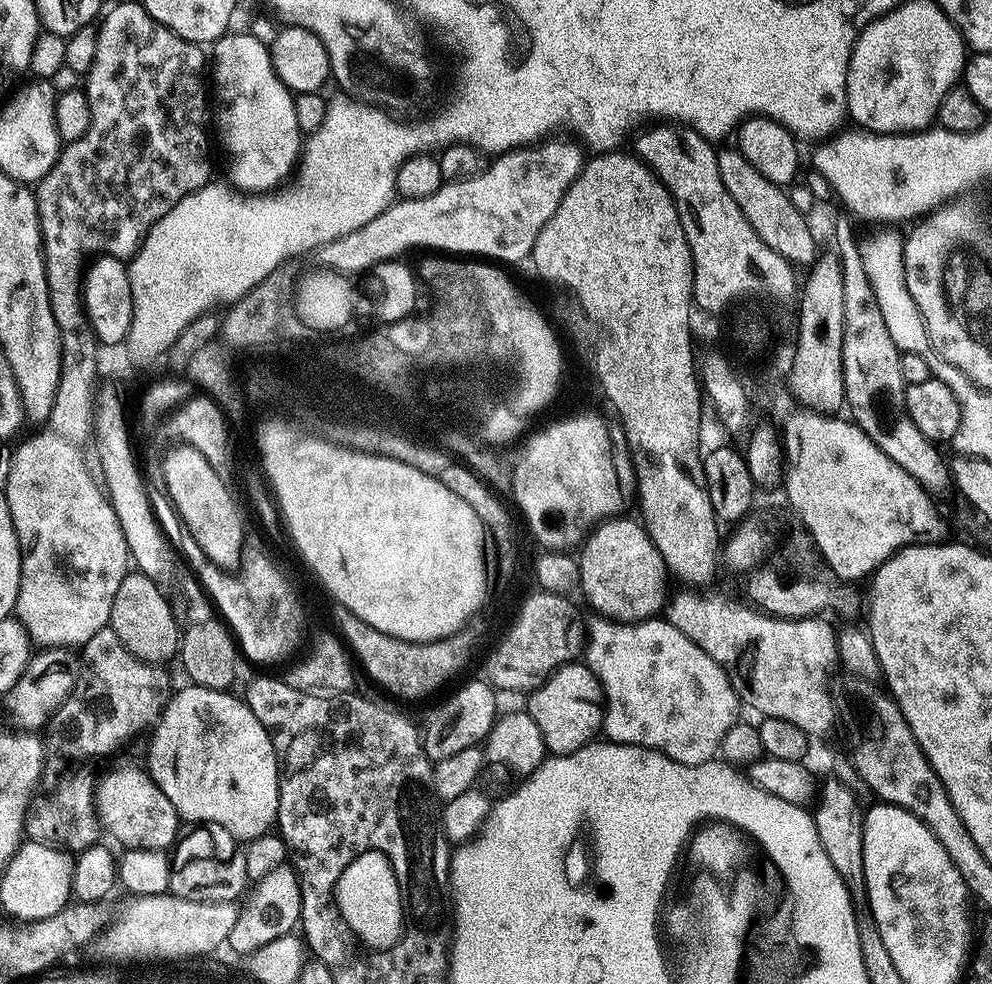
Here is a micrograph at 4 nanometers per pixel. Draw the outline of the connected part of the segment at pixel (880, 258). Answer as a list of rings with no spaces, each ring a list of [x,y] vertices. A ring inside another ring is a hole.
[[[876,232],[869,240],[860,240],[858,247],[862,266],[866,270],[866,278],[872,284],[872,289],[878,302],[878,310],[882,310],[882,318],[886,322],[886,330],[890,330],[890,338],[894,338],[894,346],[902,352],[919,352],[921,354],[929,351],[928,331],[926,322],[918,308],[918,302],[910,294],[910,290],[904,281],[904,242],[905,237],[896,232]]]

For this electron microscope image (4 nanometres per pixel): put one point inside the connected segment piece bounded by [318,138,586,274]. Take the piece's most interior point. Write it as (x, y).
(498, 214)

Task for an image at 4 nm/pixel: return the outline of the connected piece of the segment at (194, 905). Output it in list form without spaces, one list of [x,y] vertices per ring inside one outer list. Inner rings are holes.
[[[168,892],[157,896],[134,896],[129,895],[124,909],[116,916],[113,922],[113,934],[109,936],[107,947],[113,951],[112,956],[182,956],[182,954],[215,953],[215,948],[224,948],[228,942],[230,930],[234,930],[234,922],[238,911],[235,903],[206,904],[204,902],[190,902],[186,898],[178,898]]]

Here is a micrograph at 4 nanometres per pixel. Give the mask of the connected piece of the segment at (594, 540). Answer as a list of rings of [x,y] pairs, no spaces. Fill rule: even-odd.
[[[609,518],[591,529],[578,552],[579,591],[601,617],[625,624],[650,620],[665,611],[669,599],[670,573],[664,567],[662,554],[639,519]]]

